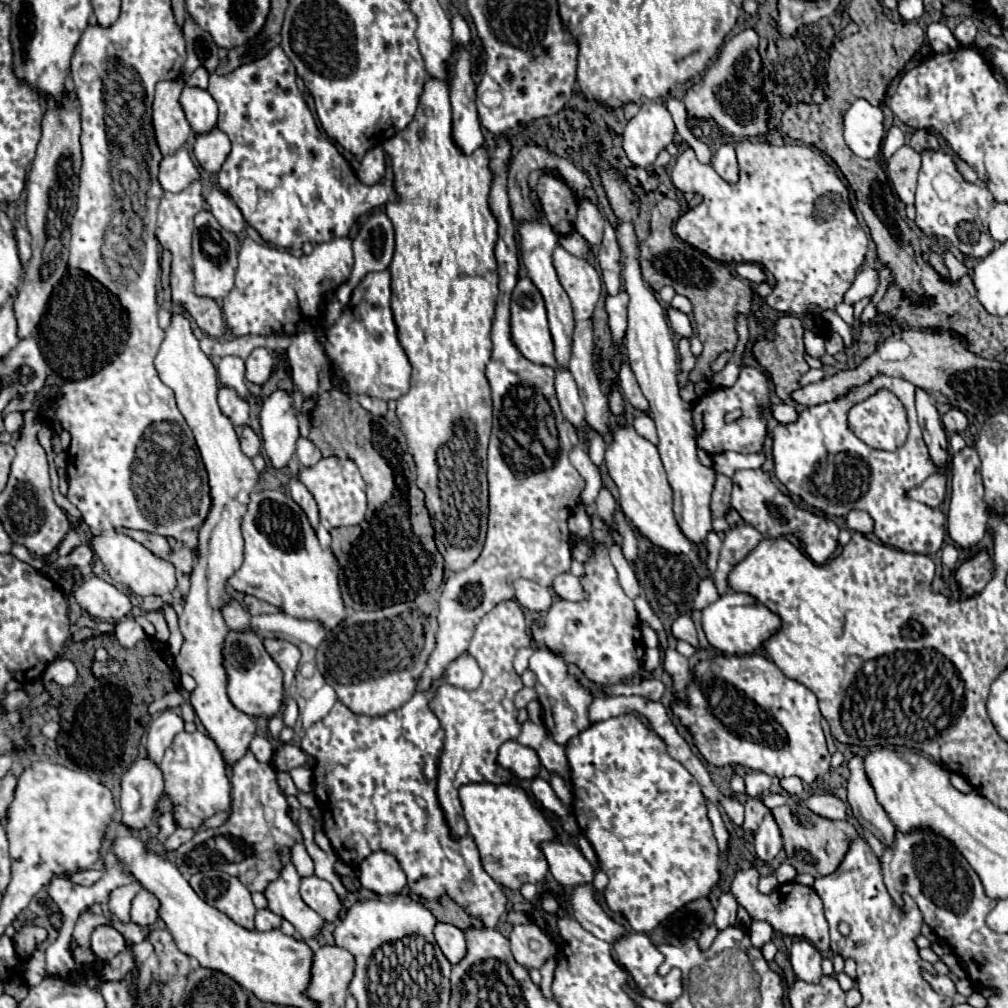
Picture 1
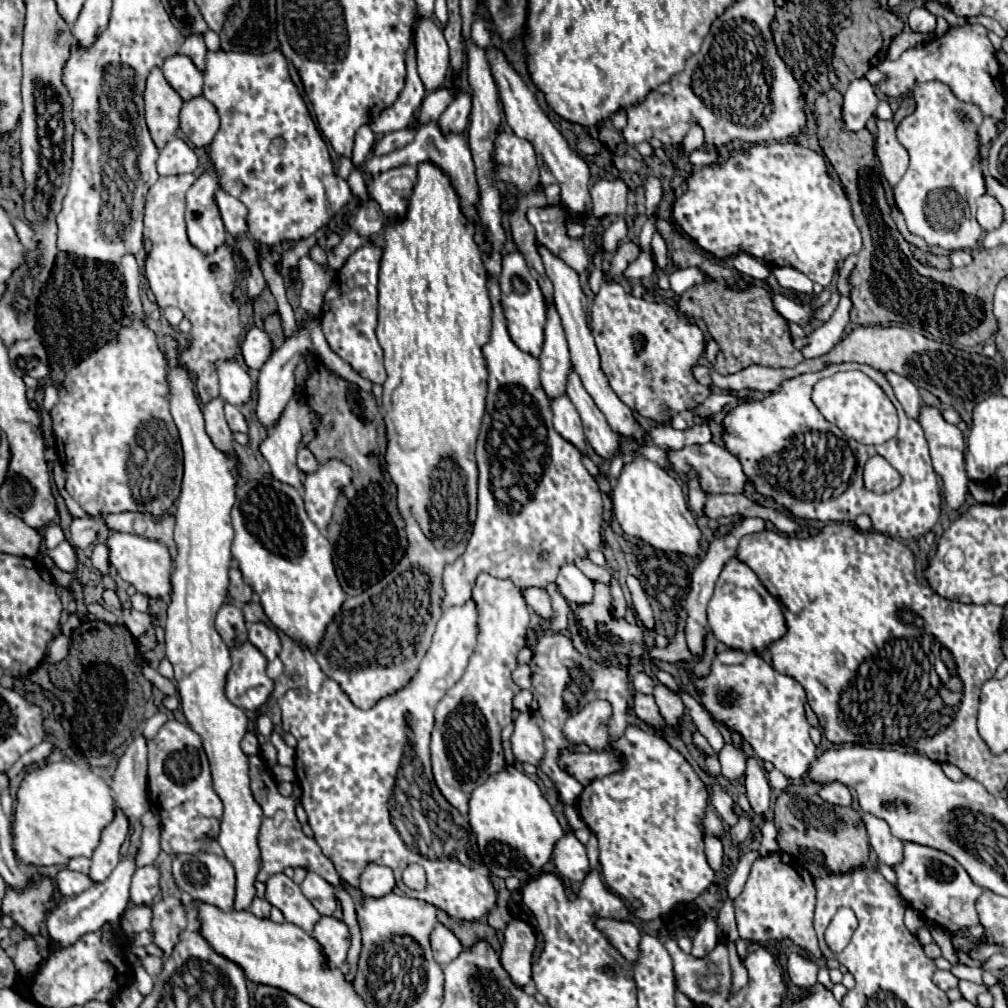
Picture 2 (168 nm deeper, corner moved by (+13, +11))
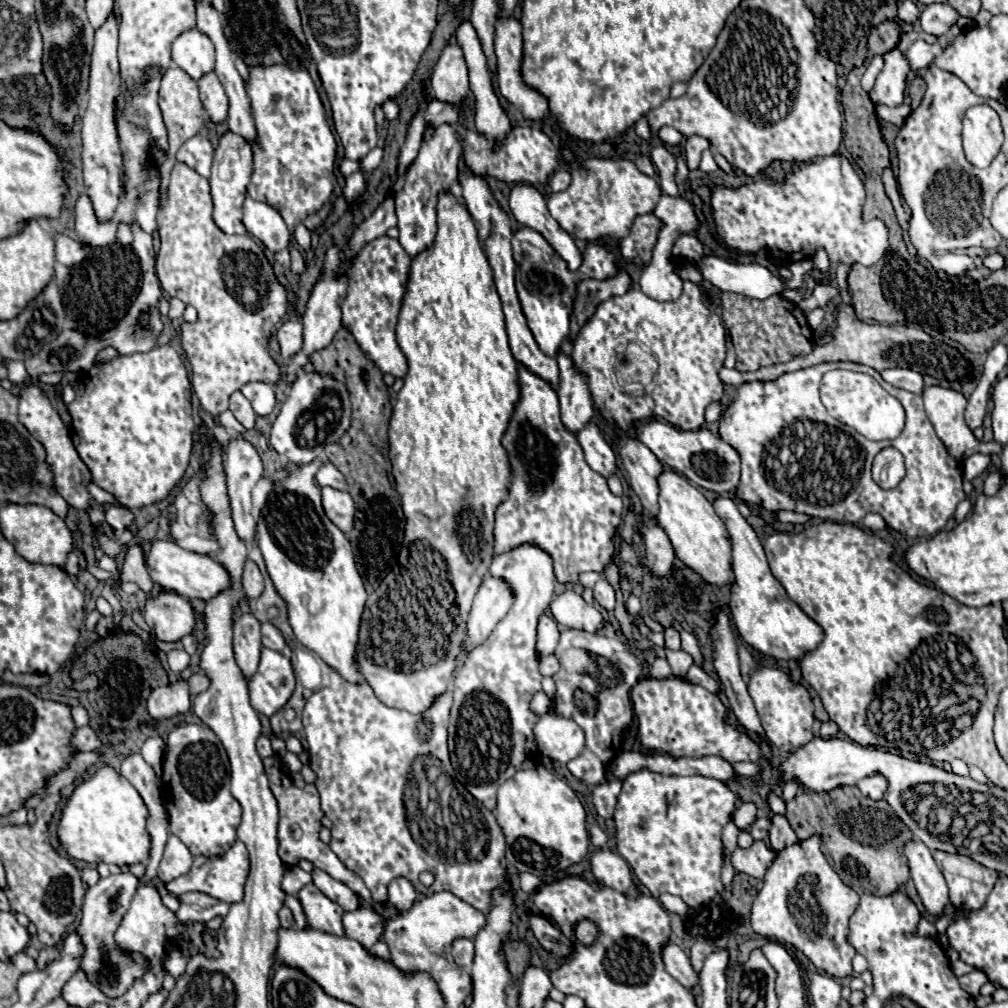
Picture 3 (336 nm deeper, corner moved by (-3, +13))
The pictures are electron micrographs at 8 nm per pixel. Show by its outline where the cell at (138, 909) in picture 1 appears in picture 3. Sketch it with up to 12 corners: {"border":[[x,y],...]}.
{"border":[[170,835],[158,867],[162,883],[188,873],[194,857]]}

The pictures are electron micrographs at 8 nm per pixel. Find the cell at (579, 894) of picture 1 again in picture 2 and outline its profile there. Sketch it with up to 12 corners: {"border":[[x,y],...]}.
{"border":[[598,919],[598,929],[630,961],[640,955],[640,929]]}

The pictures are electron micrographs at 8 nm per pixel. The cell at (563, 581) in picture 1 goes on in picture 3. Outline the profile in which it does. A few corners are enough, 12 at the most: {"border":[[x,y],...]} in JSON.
{"border":[[606,579],[594,585],[594,599],[604,609],[616,605],[614,589]]}

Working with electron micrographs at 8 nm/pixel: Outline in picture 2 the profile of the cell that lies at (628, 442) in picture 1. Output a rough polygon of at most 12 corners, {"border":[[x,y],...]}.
{"border":[[636,457],[612,489],[626,535],[700,557],[680,483]]}

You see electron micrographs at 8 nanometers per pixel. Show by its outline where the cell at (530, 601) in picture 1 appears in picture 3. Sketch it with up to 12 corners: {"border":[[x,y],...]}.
{"border":[[568,589],[550,603],[554,619],[570,629],[596,633],[602,615]]}

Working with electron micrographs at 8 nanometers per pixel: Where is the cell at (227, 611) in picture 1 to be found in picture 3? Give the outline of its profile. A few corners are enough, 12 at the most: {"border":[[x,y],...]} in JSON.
{"border":[[260,621],[234,623],[234,655],[246,679],[260,661]]}

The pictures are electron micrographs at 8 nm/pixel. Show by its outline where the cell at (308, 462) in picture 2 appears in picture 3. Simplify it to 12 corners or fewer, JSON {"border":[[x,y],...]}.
{"border":[[324,461],[316,473],[320,487],[346,489],[344,475]]}

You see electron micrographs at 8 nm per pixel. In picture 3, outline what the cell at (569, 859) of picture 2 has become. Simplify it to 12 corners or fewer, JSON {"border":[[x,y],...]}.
{"border":[[608,849],[590,855],[602,885],[636,893],[630,865]]}

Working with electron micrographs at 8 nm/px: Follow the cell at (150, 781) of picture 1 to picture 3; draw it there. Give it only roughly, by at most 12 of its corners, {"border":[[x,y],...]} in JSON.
{"border":[[132,873],[86,891],[78,925],[82,969],[108,997],[122,995],[148,961],[124,955],[112,933],[138,887]]}

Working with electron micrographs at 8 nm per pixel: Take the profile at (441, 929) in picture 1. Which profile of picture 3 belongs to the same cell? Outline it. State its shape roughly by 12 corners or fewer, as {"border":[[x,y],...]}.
{"border":[[456,939],[452,957],[460,967],[474,961],[474,941]]}

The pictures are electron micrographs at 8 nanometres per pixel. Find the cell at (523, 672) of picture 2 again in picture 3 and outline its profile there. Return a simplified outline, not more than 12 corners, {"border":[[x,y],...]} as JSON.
{"border":[[554,655],[540,659],[540,673],[552,677],[560,665]]}

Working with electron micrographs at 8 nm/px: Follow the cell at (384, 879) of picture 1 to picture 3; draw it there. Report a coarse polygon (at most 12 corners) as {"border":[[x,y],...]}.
{"border":[[406,877],[388,883],[388,901],[408,909],[416,889]]}

